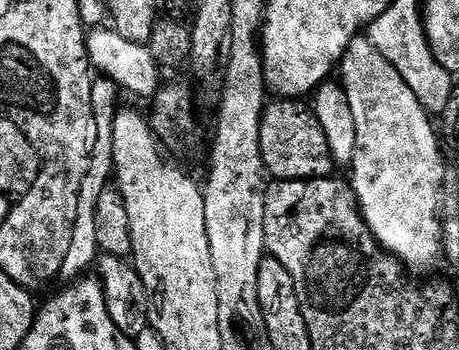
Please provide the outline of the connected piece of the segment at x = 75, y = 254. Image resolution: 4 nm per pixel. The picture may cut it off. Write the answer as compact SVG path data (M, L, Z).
M103 77L95 80L93 85L93 122L96 123L96 133L94 142L91 144L88 175L83 178L82 187L78 194L77 219L73 223L70 249L67 250L66 259L59 274L61 280L68 279L64 281L76 281L81 277L87 276L93 270L97 259L98 248L94 237L94 217L96 216L98 197L102 197L102 193L109 190L110 180L114 175L112 165L112 126L118 110L116 95L118 96L118 88L115 83Z

